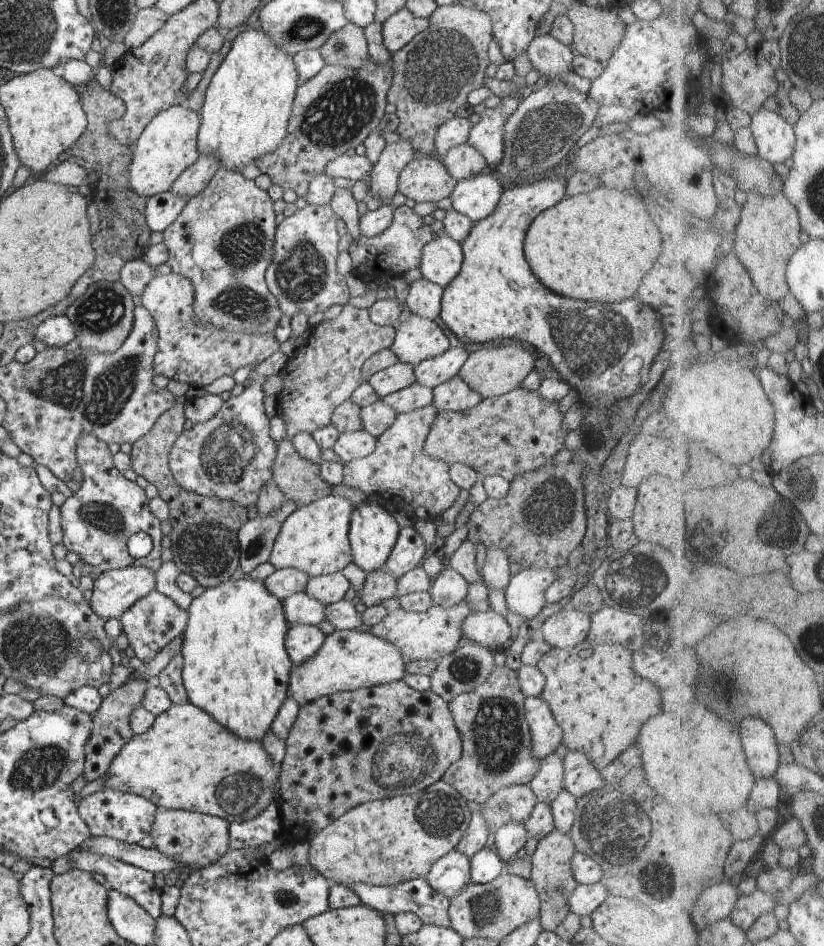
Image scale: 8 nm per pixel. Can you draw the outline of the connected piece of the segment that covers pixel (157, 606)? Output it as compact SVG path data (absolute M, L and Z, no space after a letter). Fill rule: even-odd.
M156 589L149 592L144 598L137 600L119 618L122 622L123 633L129 640L129 646L134 650L140 660L147 663L152 660L166 644L170 643L176 636L185 632L189 617L188 609L181 609L165 593Z

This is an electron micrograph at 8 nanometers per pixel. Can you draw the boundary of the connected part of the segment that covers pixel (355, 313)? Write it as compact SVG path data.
M346 304L340 315L329 321L322 321L316 326L316 331L305 345L298 347L293 356L287 361L285 367L280 370L284 385L277 394L277 414L285 422L286 438L291 439L298 433L307 432L312 434L318 429L331 424L333 410L336 410L340 403L351 398L353 390L363 382L361 370L364 361L374 353L382 349L390 349L395 339L396 326L378 326L369 317L368 309L357 309Z

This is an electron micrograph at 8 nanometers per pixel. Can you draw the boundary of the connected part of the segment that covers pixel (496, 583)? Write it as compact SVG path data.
M489 548L481 570L482 584L492 590L505 590L511 581L510 564L508 554L502 548Z

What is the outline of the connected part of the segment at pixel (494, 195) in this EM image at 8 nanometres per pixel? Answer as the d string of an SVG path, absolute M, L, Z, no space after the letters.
M488 169L457 181L449 197L453 208L475 223L494 212L502 193L500 182L494 178L491 169Z

